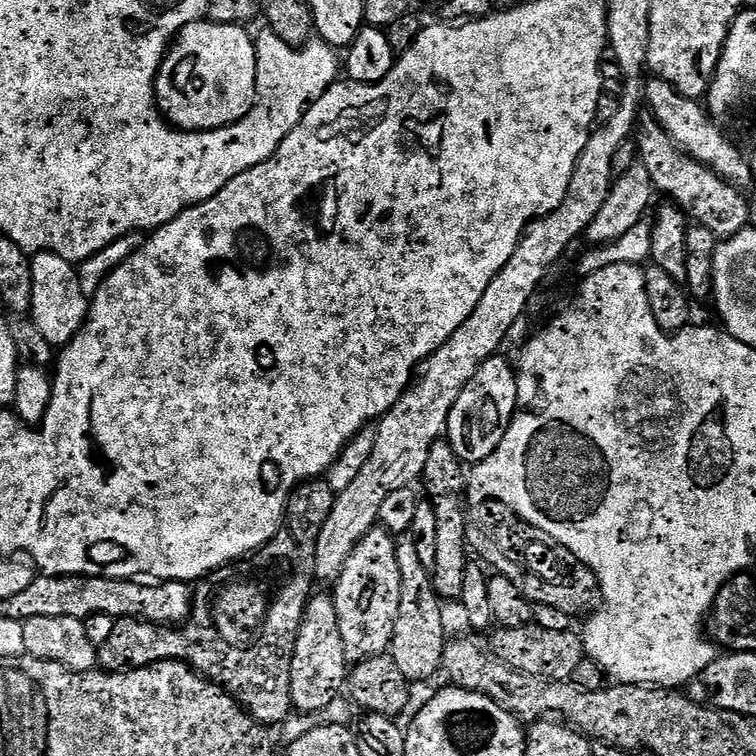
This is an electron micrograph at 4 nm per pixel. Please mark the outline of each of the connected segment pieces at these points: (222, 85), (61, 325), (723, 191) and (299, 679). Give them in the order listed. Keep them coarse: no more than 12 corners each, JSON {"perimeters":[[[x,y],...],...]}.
{"perimeters":[[[248,28],[176,33],[156,76],[181,132],[237,124],[256,99]],[[29,261],[31,317],[54,348],[80,332],[89,299],[69,261]],[[652,118],[639,163],[657,193],[717,238],[749,227],[735,185]],[[331,593],[309,597],[291,660],[291,700],[321,713],[347,685]]]}

